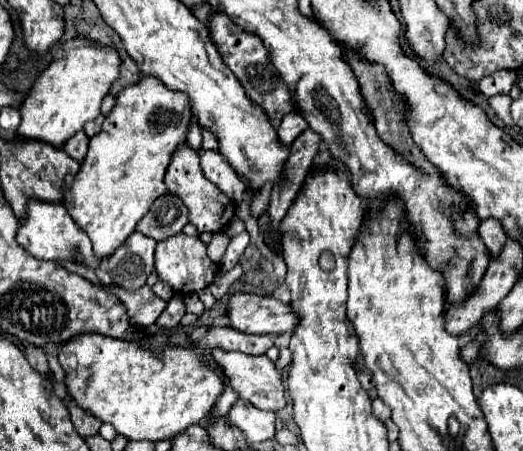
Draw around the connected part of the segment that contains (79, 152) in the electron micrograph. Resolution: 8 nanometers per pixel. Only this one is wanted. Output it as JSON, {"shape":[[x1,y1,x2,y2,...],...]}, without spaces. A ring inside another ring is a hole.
{"shape":[[78,131,76,135,72,135,72,139,68,139,68,141,64,143,64,151,66,151,72,159,82,161,82,159,86,157,86,151,88,151,88,141,90,141,90,137,86,137,84,131]]}

